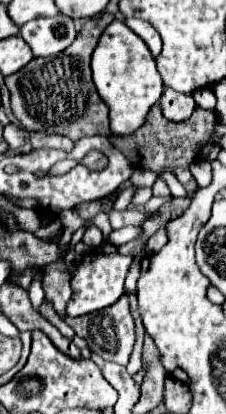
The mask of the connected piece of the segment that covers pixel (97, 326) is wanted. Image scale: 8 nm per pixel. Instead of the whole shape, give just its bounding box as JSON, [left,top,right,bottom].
[65,295,135,365]

